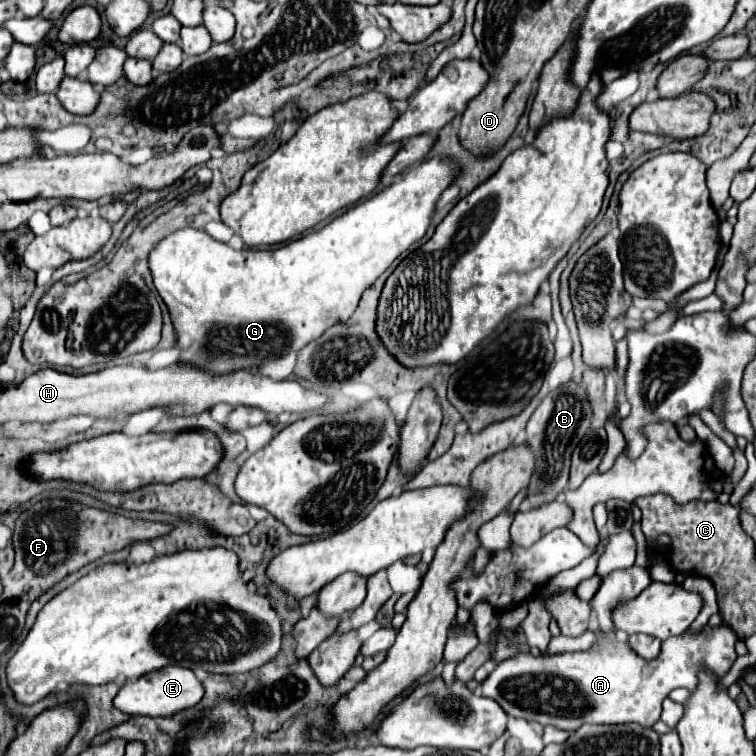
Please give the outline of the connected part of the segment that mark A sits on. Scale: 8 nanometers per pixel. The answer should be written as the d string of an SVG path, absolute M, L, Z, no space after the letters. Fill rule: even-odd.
M709 626L703 628L703 632L691 636L681 634L679 638L669 638L663 642L661 654L655 660L643 660L633 654L633 650L627 646L627 642L619 642L615 634L599 632L599 642L587 650L587 652L565 652L555 656L531 656L531 654L519 654L519 658L509 658L507 662L501 662L481 684L481 696L493 698L509 716L525 718L539 724L553 724L561 730L577 730L583 724L623 724L623 722L637 722L641 726L653 726L659 720L661 714L661 702L667 698L667 694L673 688L685 686L689 692L697 686L697 672L699 672L699 660L707 662L709 670L715 674L725 676L735 662L735 642L737 636L725 626L719 626L711 630Z

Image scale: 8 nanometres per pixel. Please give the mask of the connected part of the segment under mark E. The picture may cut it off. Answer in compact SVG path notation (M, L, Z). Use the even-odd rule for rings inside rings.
M165 666L157 672L147 672L141 678L127 682L117 692L113 704L129 716L171 716L187 706L195 706L203 698L203 686L195 674L181 666Z

